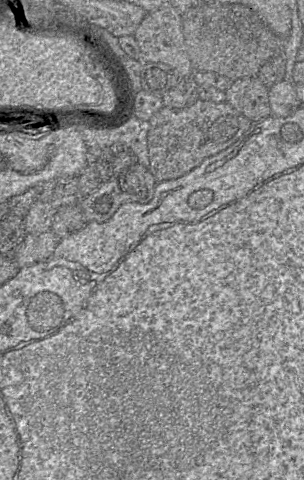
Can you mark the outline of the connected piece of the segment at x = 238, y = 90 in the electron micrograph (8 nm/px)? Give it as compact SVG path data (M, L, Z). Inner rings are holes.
M257 76L238 78L225 91L226 102L252 122L257 122L271 115L268 89Z

